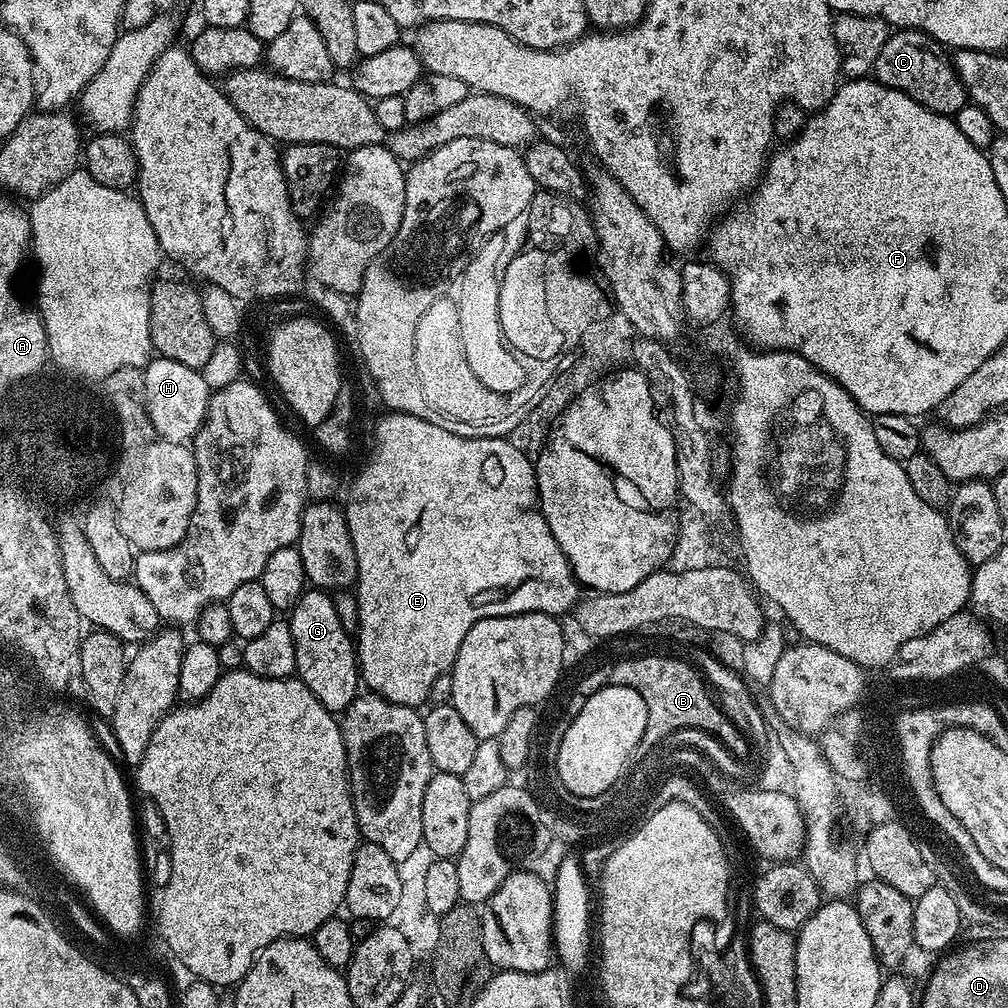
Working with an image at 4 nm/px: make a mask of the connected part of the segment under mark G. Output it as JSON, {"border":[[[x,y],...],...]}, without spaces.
{"border":[[[305,590],[290,610],[290,623],[294,634],[295,675],[307,686],[310,694],[326,706],[328,712],[343,713],[350,702],[356,700],[362,681],[353,637],[338,619],[332,596],[324,590]]]}

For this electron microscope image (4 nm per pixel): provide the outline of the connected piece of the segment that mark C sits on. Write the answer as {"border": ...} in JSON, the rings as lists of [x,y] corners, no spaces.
{"border":[[[896,30],[889,35],[886,46],[882,46],[878,53],[878,62],[874,69],[874,79],[880,84],[890,86],[894,90],[902,90],[910,98],[917,100],[922,106],[934,110],[943,116],[955,117],[958,110],[962,110],[965,104],[969,103],[968,91],[964,89],[964,84],[958,78],[951,59],[943,51],[934,47],[933,41],[922,32],[915,30]]]}

